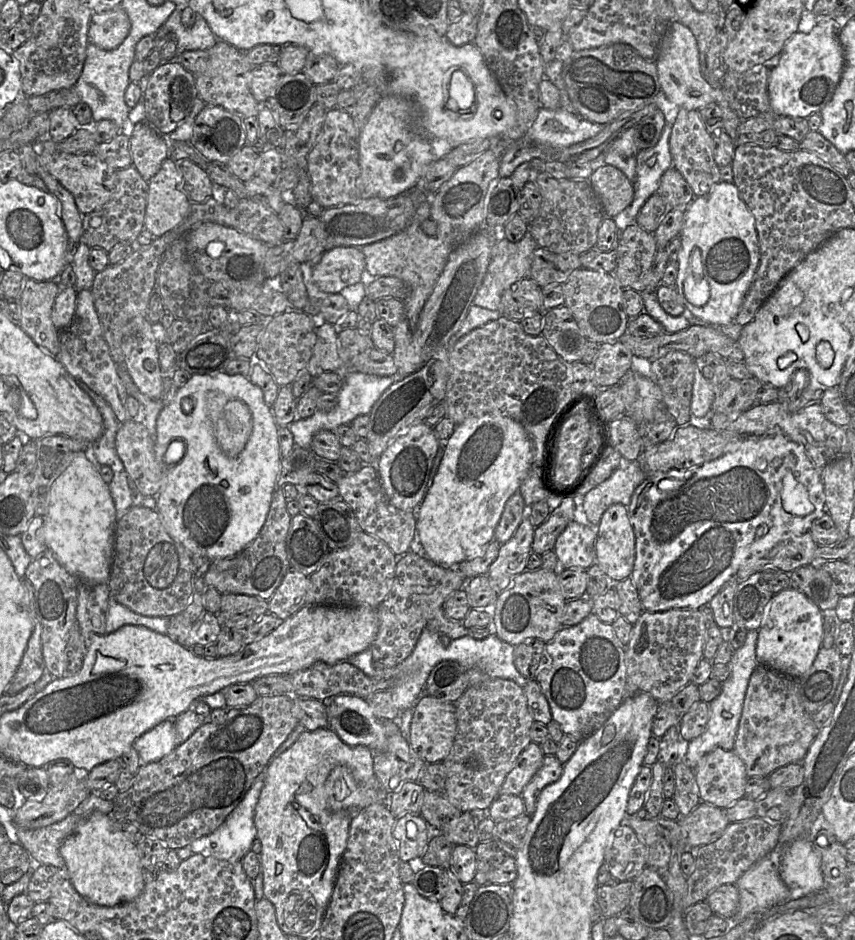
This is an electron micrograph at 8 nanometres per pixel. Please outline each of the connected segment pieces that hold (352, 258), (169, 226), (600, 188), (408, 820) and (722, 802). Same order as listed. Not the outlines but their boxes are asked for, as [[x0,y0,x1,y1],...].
[[312,247,366,294],[144,158,191,237],[589,163,633,218],[392,813,428,862],[694,748,748,809]]

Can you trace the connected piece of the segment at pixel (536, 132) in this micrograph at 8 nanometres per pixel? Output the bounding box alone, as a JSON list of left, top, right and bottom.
[499,107,605,177]

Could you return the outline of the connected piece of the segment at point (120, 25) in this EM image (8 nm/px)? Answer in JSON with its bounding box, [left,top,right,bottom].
[88,6,130,49]

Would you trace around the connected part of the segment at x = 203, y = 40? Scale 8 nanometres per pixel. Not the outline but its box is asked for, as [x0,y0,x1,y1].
[164,7,217,55]

